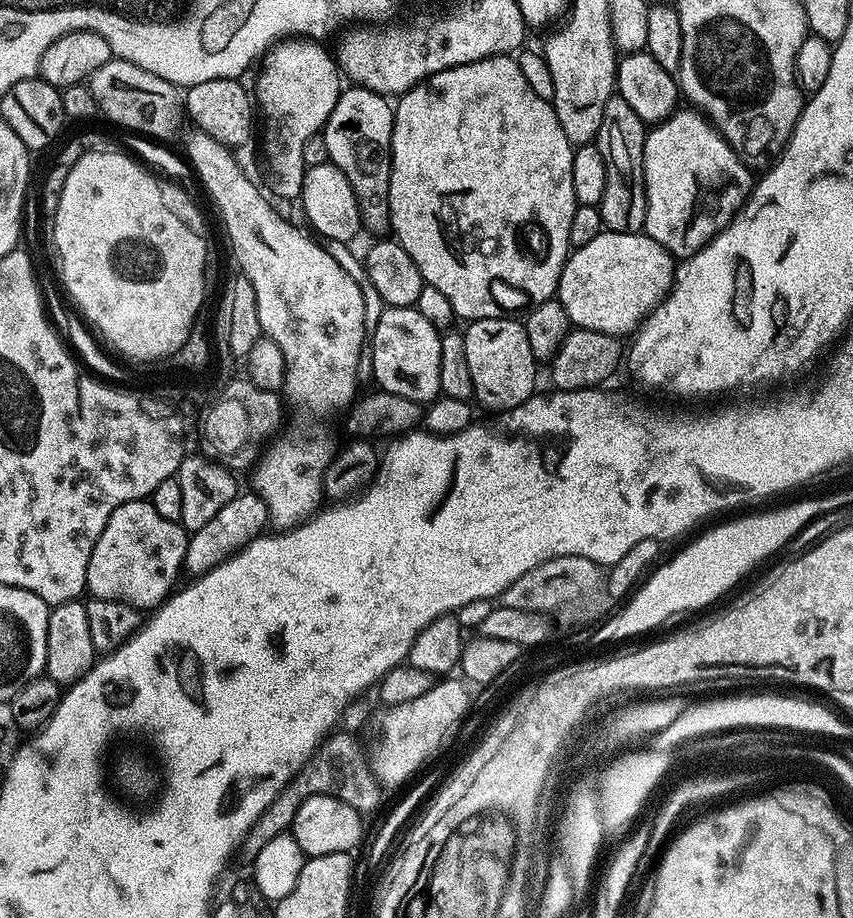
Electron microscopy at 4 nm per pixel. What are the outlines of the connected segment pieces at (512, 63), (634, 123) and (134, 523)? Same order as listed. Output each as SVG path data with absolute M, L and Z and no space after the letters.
M511 55L487 56L478 62L466 62L416 84L409 92L403 93L395 101L392 118L392 173L390 174L390 194L388 205L392 210L392 227L395 239L405 248L410 258L421 271L421 278L427 287L439 290L450 298L450 306L457 317L464 322L482 318L498 318L509 314L527 313L539 304L557 295L560 286L560 275L564 263L568 261L570 249L570 222L574 222L574 210L578 206L574 194L574 170L572 153L574 146L558 122L558 114L551 103L544 100L532 89L530 81L524 77L520 64Z
M613 94L604 107L602 151L611 174L606 180L606 190L599 202L603 227L609 232L638 232L646 218L646 190L644 189L644 147L648 132L642 118L634 114L630 102L619 94Z
M135 500L118 506L118 510L110 514L110 522L106 522L106 530L102 530L102 538L98 538L90 554L90 566L86 566L87 595L122 602L141 610L159 608L177 587L176 575L181 575L184 566L188 537L189 533L183 524L162 518L162 514L158 514L148 500Z

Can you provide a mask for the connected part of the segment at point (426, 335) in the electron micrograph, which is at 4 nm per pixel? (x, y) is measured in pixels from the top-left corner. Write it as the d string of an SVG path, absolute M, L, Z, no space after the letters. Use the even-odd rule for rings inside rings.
M385 307L384 315L380 316L374 325L374 336L375 332L376 380L383 391L421 402L431 401L441 395L441 333L433 329L432 323L422 318L415 307Z

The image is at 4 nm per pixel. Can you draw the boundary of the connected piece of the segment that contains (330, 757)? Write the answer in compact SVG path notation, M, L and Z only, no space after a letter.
M336 730L321 743L320 747L313 752L310 759L296 771L288 784L277 794L272 802L252 823L252 828L243 836L239 843L238 852L245 856L248 862L256 859L262 851L262 846L268 845L278 834L291 829L294 818L298 814L298 806L306 802L311 796L333 796L350 806L361 814L372 812L376 803L380 800L381 785L368 766L365 751L348 732Z

